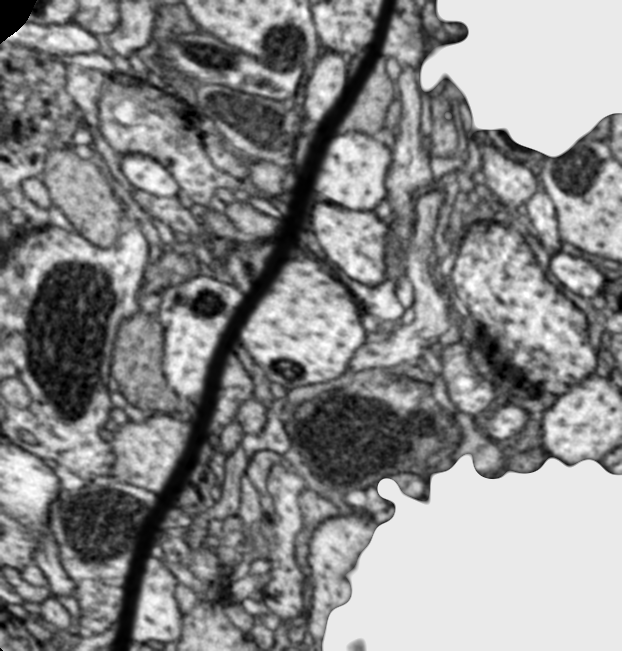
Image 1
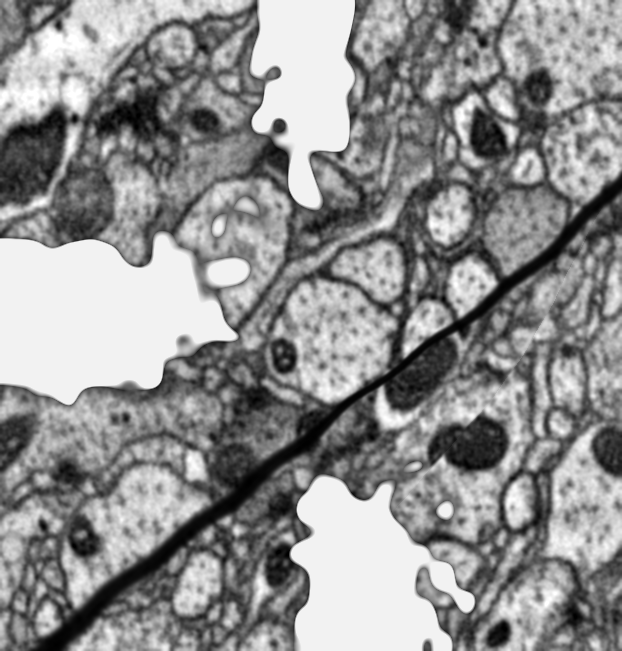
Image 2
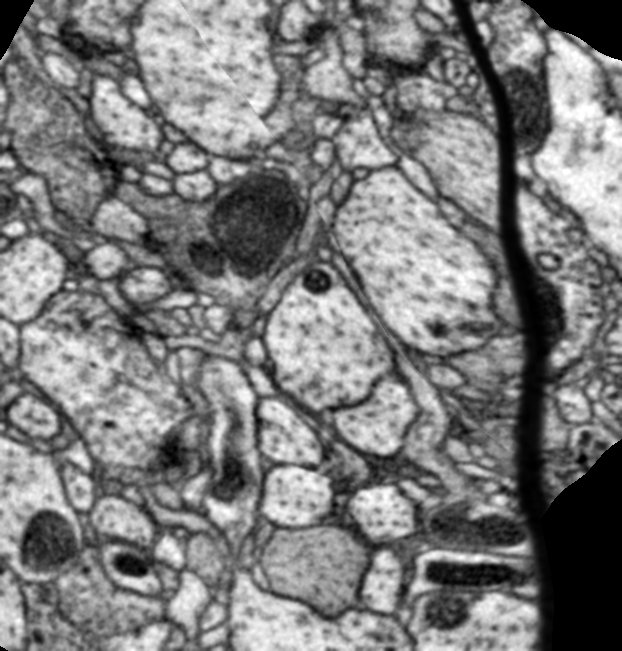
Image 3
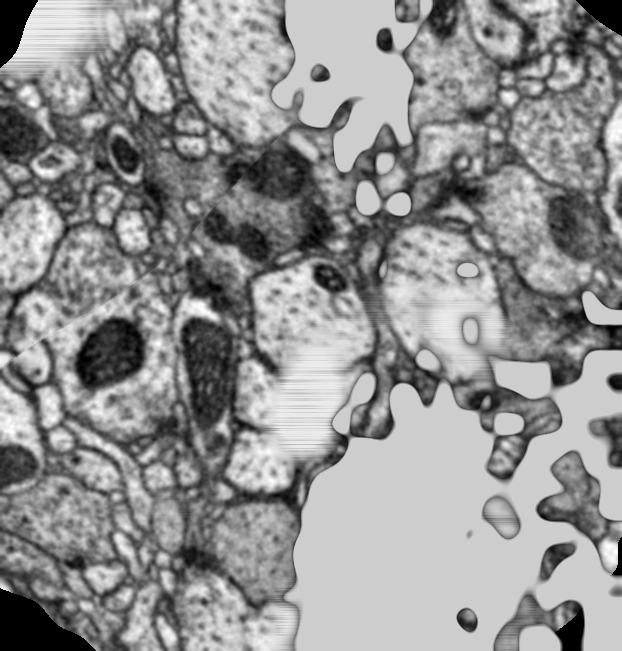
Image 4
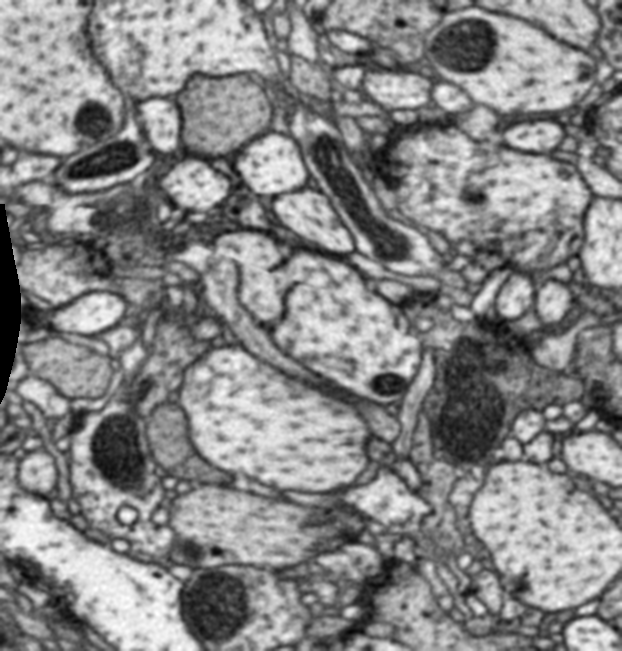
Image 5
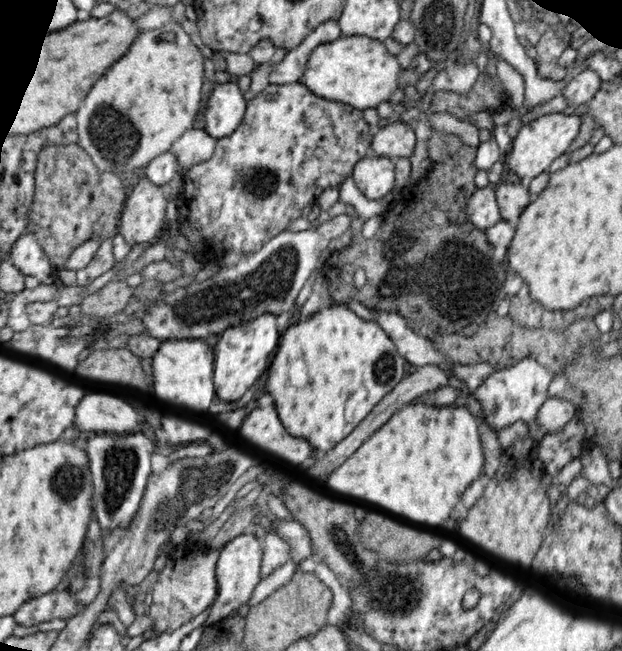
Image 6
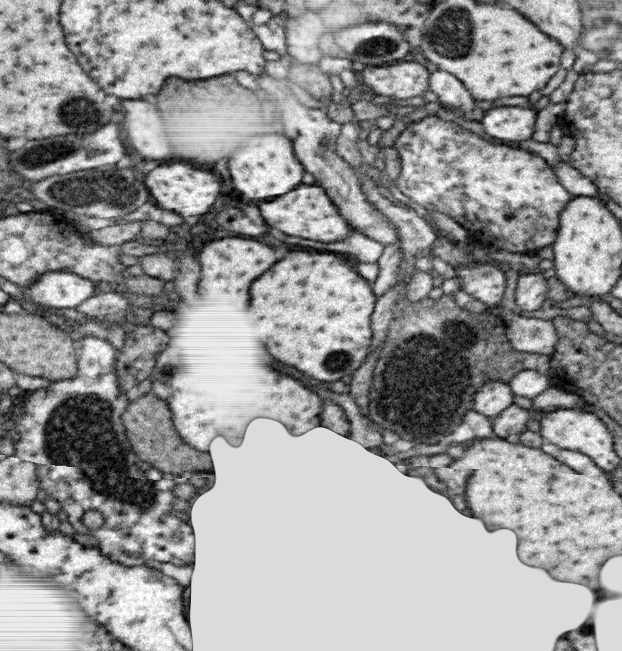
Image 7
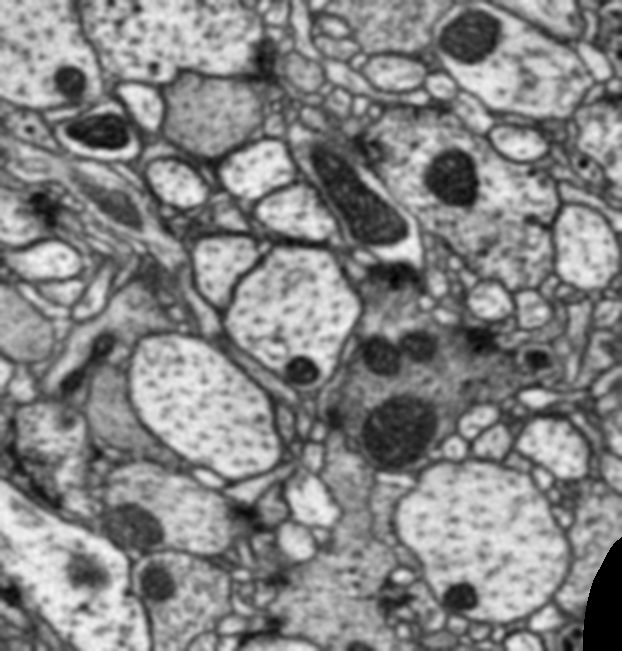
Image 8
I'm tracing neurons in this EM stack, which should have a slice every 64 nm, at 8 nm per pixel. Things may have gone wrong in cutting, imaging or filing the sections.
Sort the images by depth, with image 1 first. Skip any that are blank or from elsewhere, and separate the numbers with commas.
1, 7, 3, 5, 6, 8, 4, 2

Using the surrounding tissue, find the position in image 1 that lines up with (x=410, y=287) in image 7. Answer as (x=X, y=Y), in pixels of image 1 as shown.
(x=399, y=358)

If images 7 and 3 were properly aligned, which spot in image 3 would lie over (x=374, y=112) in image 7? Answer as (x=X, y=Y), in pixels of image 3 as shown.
(x=160, y=495)

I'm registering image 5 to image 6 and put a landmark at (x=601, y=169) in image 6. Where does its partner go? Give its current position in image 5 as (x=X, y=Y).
(x=587, y=517)

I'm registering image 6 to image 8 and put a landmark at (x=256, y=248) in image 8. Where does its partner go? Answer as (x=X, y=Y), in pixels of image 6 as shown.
(x=260, y=410)

